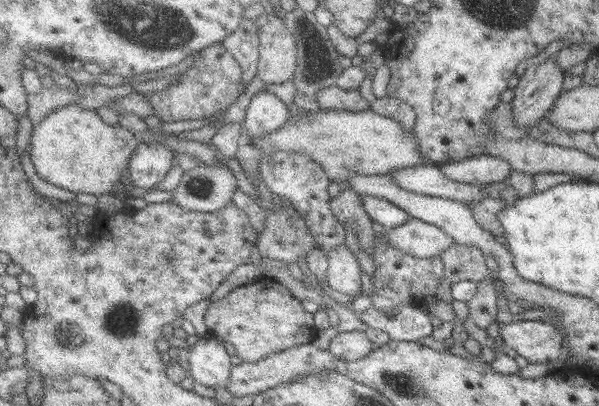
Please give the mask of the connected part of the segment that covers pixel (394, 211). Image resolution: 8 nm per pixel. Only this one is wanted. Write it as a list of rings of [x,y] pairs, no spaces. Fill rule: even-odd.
[[[362,195],[361,201],[366,212],[386,230],[406,224],[406,221],[411,218],[408,212],[384,197]]]

